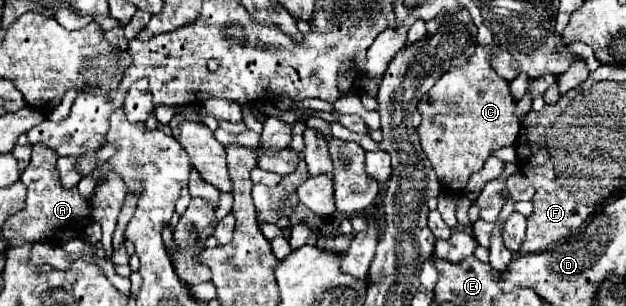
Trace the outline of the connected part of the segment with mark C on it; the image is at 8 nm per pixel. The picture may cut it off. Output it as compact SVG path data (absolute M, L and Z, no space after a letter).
M477 47L473 57L467 61L467 65L463 65L461 69L451 69L447 71L431 89L429 93L425 93L417 105L423 121L417 127L417 135L421 141L421 149L427 155L427 159L431 161L439 185L445 193L459 197L463 195L463 187L467 187L469 177L477 171L481 171L485 159L501 149L501 147L509 147L517 143L519 137L519 123L515 119L515 101L509 93L509 81L501 79L489 65L489 51L485 47Z

